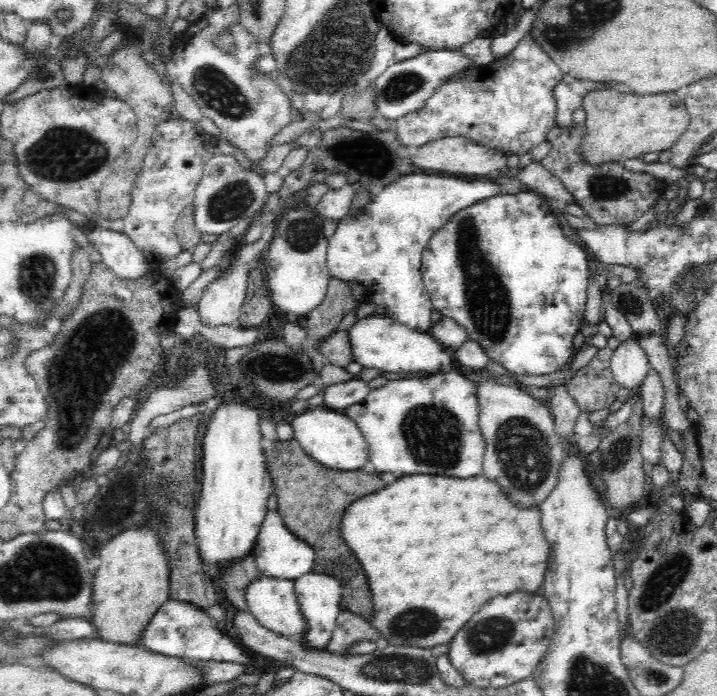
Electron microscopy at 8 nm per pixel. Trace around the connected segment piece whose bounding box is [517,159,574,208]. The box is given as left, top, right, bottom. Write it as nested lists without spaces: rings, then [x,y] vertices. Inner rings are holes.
[[[532,159],[528,164],[518,168],[517,178],[542,197],[558,200],[561,208],[564,204],[574,202],[572,194],[563,187],[562,182],[556,176],[546,170],[541,161]]]

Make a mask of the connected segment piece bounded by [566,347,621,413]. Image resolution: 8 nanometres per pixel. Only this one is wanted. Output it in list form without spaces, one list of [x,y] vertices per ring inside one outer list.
[[[608,347],[597,350],[591,361],[567,379],[570,396],[579,410],[589,413],[609,408],[621,387],[609,367],[612,351]]]

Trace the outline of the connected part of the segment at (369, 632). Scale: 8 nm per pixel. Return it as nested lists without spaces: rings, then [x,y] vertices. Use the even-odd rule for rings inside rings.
[[[342,610],[335,624],[334,634],[326,650],[330,654],[348,653],[348,650],[358,644],[358,642],[376,642],[377,644],[387,644],[382,639],[382,633],[376,627],[370,626],[360,616],[356,616],[346,610]]]

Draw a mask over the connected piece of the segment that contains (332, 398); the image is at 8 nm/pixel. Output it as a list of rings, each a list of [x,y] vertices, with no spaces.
[[[350,379],[325,388],[323,407],[341,412],[353,404],[362,402],[371,391],[369,383],[362,379]]]

